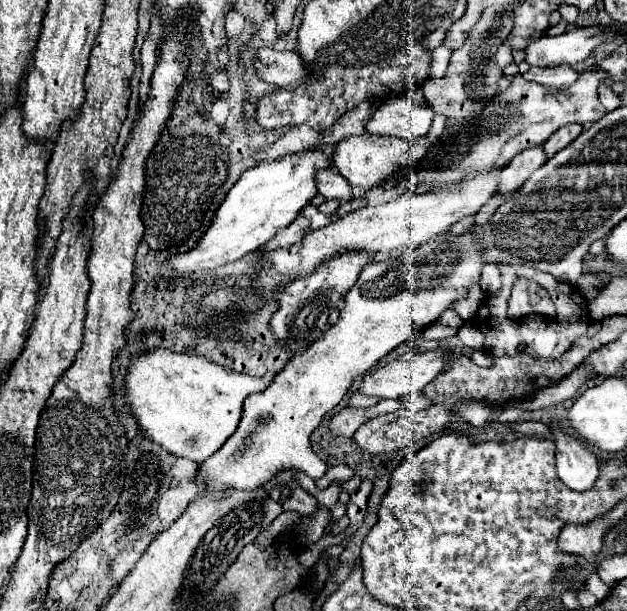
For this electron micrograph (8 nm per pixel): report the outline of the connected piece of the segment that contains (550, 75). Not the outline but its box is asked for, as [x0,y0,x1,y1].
[522,65,578,89]

